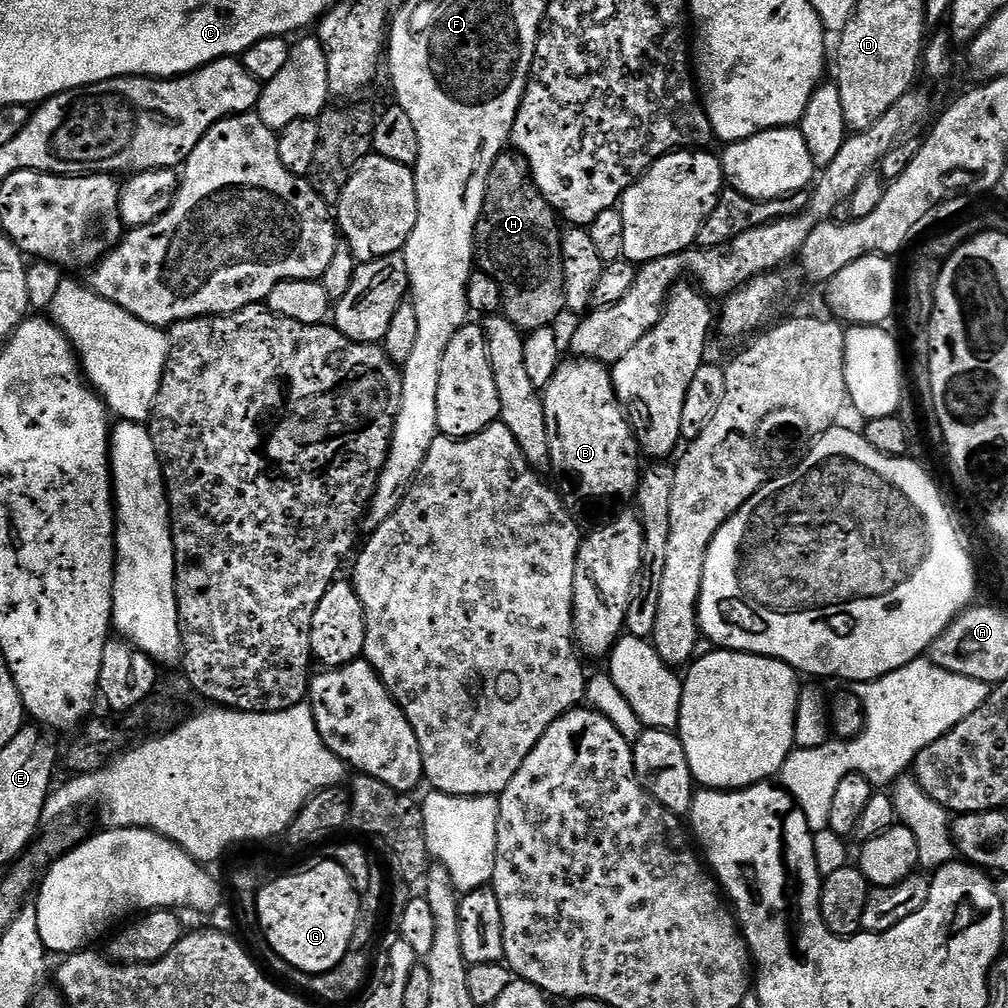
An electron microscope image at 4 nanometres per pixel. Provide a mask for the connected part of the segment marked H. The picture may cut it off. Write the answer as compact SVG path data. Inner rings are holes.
M512 150L501 152L486 182L484 205L476 227L474 264L498 282L502 290L502 315L525 334L555 325L560 312L565 311L561 235L558 213L532 181L526 158Z

